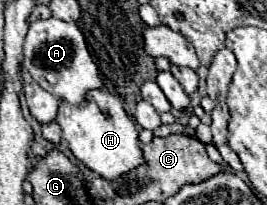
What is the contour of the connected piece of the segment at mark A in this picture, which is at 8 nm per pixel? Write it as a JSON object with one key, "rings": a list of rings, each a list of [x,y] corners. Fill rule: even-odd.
{"rings":[[[49,17],[29,25],[23,45],[23,67],[45,91],[69,103],[83,103],[87,91],[103,87],[103,79],[87,49],[81,29],[75,23],[65,23],[61,19]]]}

